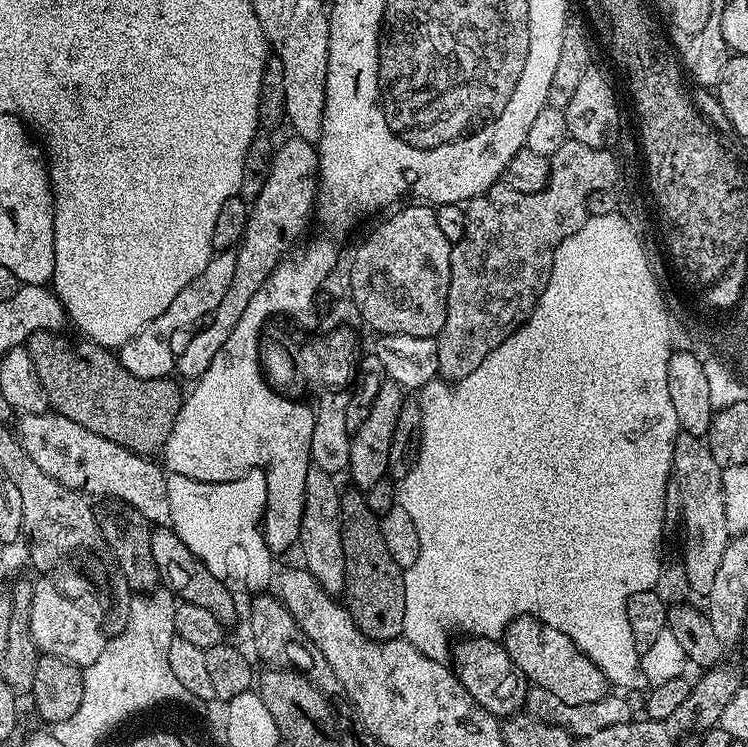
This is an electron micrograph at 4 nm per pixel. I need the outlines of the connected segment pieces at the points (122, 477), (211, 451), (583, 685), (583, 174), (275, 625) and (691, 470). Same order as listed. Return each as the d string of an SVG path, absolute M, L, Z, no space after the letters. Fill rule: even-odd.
M23 413L18 419L17 426L14 426L16 439L44 474L67 488L100 496L96 498L124 500L153 525L170 524L167 473L157 461L154 463L153 459L110 442L60 413Z
M320 236L309 242L305 248L297 247L295 251L284 257L280 265L262 282L262 286L250 298L246 310L242 310L242 318L238 318L238 326L230 330L230 338L214 354L214 362L210 362L210 370L202 374L199 380L191 385L192 393L183 397L178 418L174 422L174 430L170 430L170 438L166 438L162 449L162 464L169 473L184 474L188 478L202 482L232 480L250 468L262 468L268 475L268 503L274 509L280 508L280 544L288 548L295 545L300 538L300 523L304 513L304 495L306 494L306 474L310 467L312 451L310 438L314 434L314 418L316 414L305 408L292 408L292 404L274 402L268 396L268 388L259 384L256 377L256 360L252 360L252 352L256 352L256 336L260 328L260 320L268 317L268 312L292 312L296 320L312 320L312 312L308 312L308 300L312 300L312 289L326 284L328 275L336 268L336 244L326 237Z
M519 616L508 623L502 643L508 657L522 670L529 685L550 690L550 694L562 698L570 706L582 706L598 702L609 695L610 685L602 670L562 630L554 630L536 616Z
M571 138L566 142L562 142L562 146L558 146L558 150L550 159L552 161L552 165L550 166L550 178L548 179L548 185L542 190L538 190L534 194L518 194L518 190L510 190L504 183L497 182L482 194L478 194L474 199L467 201L466 234L459 242L452 246L452 253L450 254L450 290L446 298L446 322L442 322L442 330L439 336L435 337L436 345L438 346L439 375L443 377L445 381L455 382L457 380L467 380L475 377L478 366L482 366L482 362L485 358L498 346L502 346L502 342L506 342L508 335L516 331L516 329L527 320L529 314L534 310L534 306L538 302L542 290L546 290L546 282L550 282L552 254L555 248L557 248L563 240L570 238L570 234L574 234L588 221L590 215L588 199L590 199L595 192L604 192L607 188L611 188L611 190L615 189L621 180L620 172L616 165L612 164L611 156L607 156L607 153L594 152L591 149L584 148L584 144Z
M260 594L253 600L256 601L248 612L248 628L252 631L252 644L256 647L257 654L265 660L263 663L273 668L290 668L293 672L303 672L309 680L319 682L318 687L325 696L343 697L344 687L332 675L326 658L319 652L318 647L308 640L283 602L271 594Z
M689 432L678 433L674 442L672 476L682 498L680 514L684 528L684 576L700 598L708 597L714 587L714 578L718 575L718 566L722 562L722 554L726 554L730 539L726 522L726 494L722 486L723 473L724 469L714 462L714 454L710 454L707 439Z

